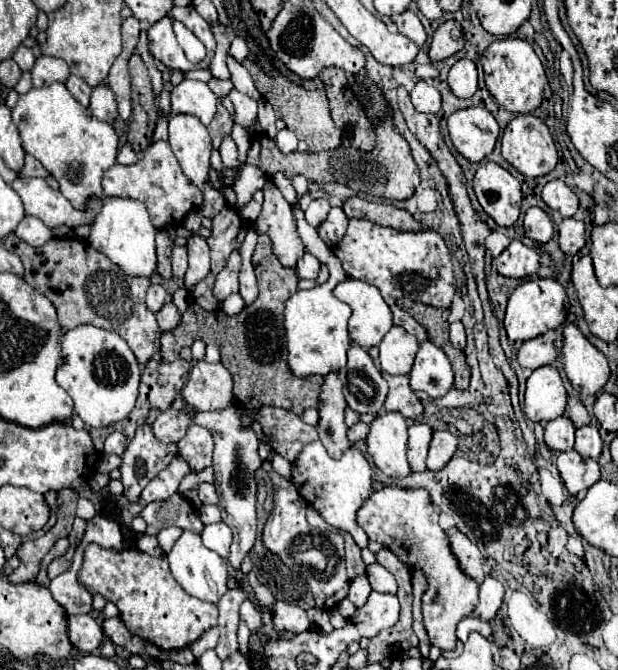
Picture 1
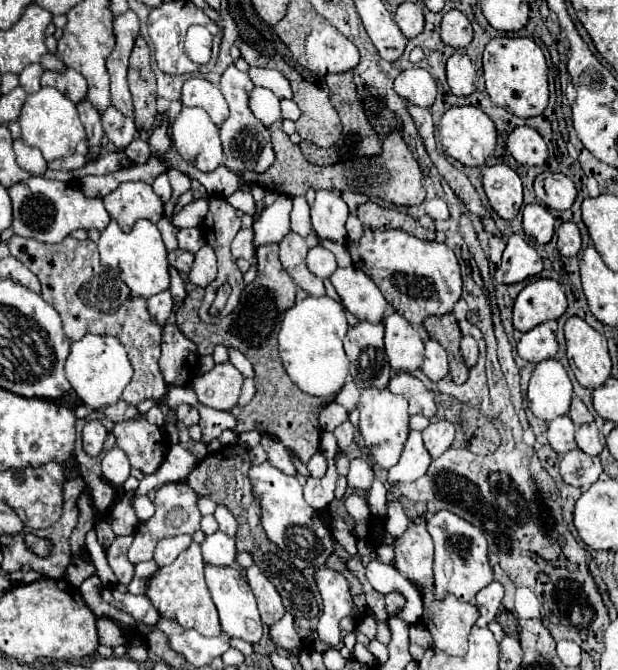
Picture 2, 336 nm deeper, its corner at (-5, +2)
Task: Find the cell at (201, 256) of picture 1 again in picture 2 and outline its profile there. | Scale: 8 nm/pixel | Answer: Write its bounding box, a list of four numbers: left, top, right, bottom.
[190,246,216,286]

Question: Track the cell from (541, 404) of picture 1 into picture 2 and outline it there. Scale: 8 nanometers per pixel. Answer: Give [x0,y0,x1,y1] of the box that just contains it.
[528,358,572,420]

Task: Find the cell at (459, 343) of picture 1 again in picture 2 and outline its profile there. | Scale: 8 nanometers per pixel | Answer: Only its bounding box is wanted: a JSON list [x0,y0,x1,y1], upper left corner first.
[460,336,478,366]

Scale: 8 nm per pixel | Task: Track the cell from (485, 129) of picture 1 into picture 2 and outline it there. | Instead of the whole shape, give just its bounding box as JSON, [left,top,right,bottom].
[438,106,496,166]

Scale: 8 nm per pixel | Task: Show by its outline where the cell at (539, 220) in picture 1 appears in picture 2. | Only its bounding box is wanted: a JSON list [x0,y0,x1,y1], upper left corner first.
[522,204,554,244]

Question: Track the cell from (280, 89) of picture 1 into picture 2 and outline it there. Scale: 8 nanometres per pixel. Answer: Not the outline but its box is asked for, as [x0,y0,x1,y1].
[238,40,342,148]

